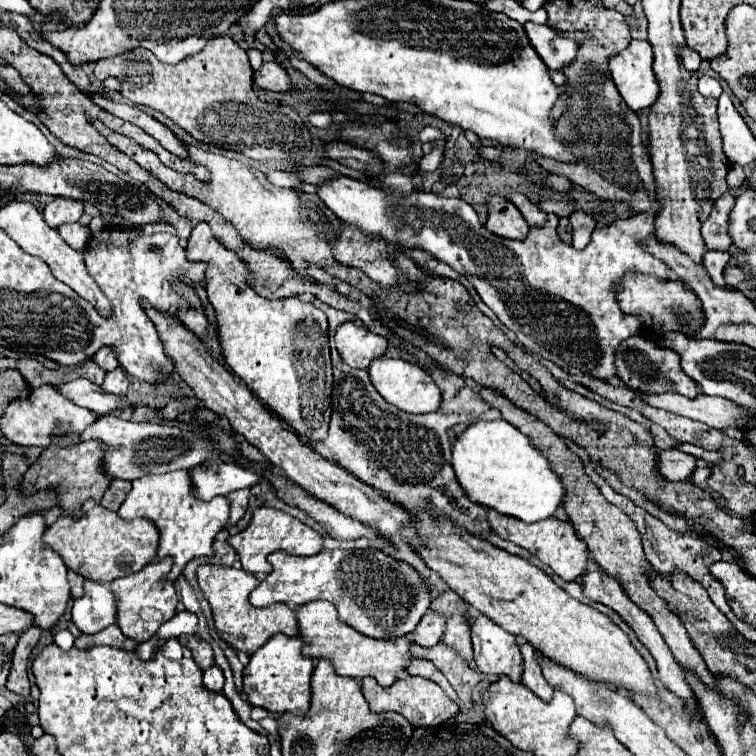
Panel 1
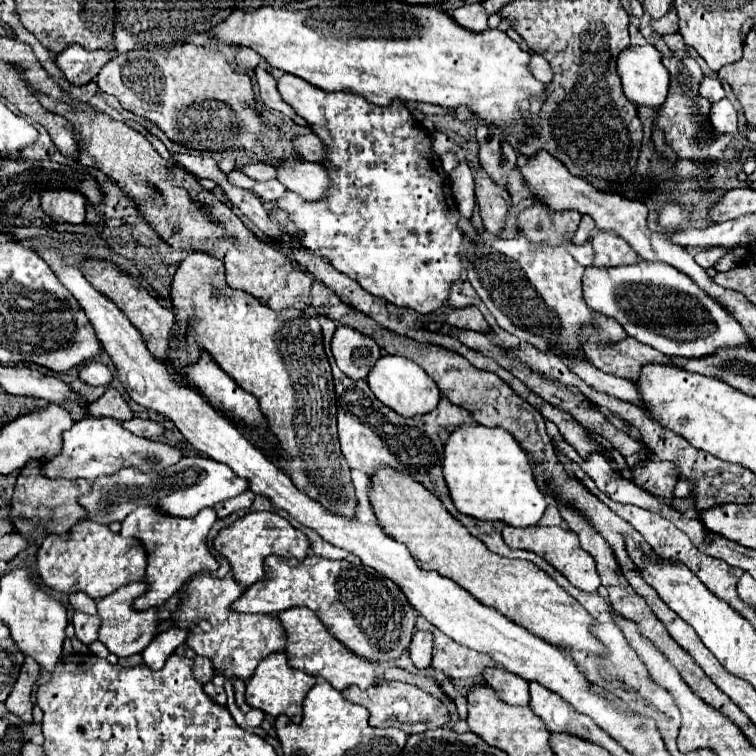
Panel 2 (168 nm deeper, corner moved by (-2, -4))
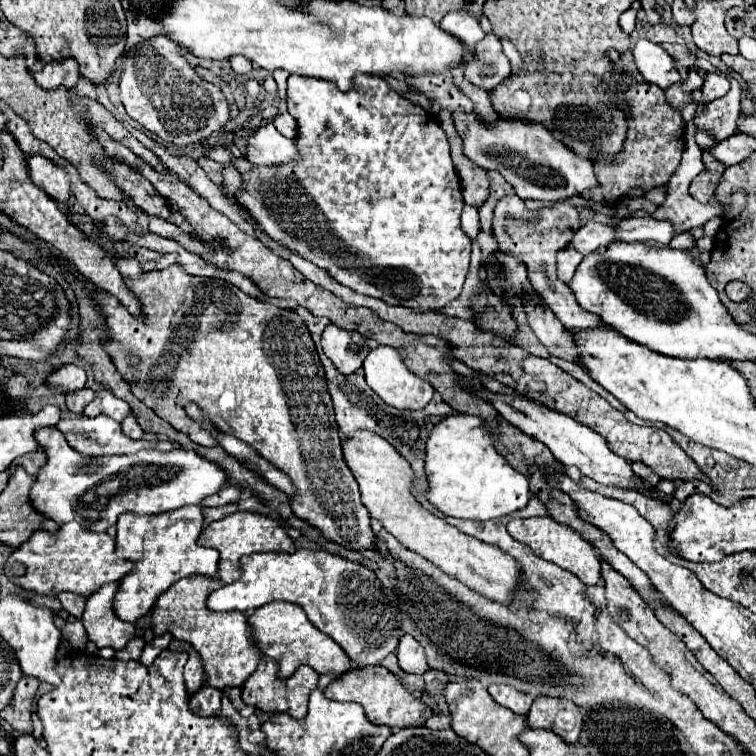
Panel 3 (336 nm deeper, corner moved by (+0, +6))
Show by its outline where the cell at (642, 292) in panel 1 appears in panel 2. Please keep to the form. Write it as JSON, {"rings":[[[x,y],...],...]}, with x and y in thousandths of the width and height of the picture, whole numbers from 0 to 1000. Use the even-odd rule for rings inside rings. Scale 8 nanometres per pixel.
{"rings":[[[847,344],[841,352],[815,352],[815,354],[775,354],[772,360],[772,397],[783,410],[794,410],[796,415],[804,415],[807,421],[815,421],[831,444],[841,447],[844,452],[852,452],[857,458],[865,458],[868,463],[884,468],[884,471],[899,471],[899,474],[926,474],[929,468],[939,468],[950,458],[989,458],[989,447],[984,447],[984,437],[979,437],[979,429],[958,413],[958,407],[950,405],[950,399],[942,399],[931,384],[926,384],[913,368],[905,368],[892,352],[876,349],[876,347],[852,347]]]}

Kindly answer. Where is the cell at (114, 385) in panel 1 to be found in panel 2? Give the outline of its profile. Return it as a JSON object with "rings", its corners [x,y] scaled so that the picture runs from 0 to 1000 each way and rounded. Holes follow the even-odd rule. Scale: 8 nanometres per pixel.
{"rings":[[[143,513],[135,526],[122,532],[122,537],[116,537],[116,548],[127,550],[127,553],[130,550],[146,550],[146,553],[153,553],[159,558],[175,553],[172,537],[167,534],[167,529],[161,526],[161,521],[153,513]]]}

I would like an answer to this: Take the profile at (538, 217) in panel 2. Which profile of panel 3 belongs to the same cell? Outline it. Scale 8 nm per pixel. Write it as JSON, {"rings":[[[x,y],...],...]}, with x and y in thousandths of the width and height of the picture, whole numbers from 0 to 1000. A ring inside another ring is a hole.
{"rings":[[[683,257],[667,259],[656,270],[653,291],[651,291],[651,310],[659,317],[659,328],[664,328],[664,333],[669,336],[683,339],[698,354],[698,370],[704,381],[717,392],[717,397],[730,407],[730,413],[741,421],[741,426],[751,437],[778,437],[796,431],[796,423],[791,423],[791,418],[783,418],[780,413],[765,405],[751,378],[735,365],[735,336],[738,331],[754,323],[765,302],[767,302],[767,291],[765,291],[765,278],[759,272],[743,267],[738,272],[704,280],[693,272],[693,265],[685,262]]]}

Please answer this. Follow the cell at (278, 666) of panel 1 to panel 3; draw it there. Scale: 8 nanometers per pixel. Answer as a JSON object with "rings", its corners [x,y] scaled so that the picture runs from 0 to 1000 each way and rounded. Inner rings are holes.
{"rings":[[[352,873],[320,907],[320,926],[347,942],[376,942],[386,950],[402,950],[407,942],[407,923],[410,915],[421,910],[421,892],[410,881],[397,881],[384,897],[373,899],[365,894],[365,876]]]}

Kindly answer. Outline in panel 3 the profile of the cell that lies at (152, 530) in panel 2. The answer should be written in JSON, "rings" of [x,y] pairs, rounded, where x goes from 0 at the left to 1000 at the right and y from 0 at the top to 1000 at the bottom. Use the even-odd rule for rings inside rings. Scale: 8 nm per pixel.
{"rings":[[[241,669],[235,675],[201,680],[201,683],[177,683],[161,680],[156,685],[153,706],[153,735],[175,743],[175,754],[161,765],[156,786],[151,788],[151,810],[161,815],[164,823],[180,823],[188,817],[230,770],[246,762],[283,762],[288,751],[288,730],[262,722],[259,714],[270,698],[265,669]]]}

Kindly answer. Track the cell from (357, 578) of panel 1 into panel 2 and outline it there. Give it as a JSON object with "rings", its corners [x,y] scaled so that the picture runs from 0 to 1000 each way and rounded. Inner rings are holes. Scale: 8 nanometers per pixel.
{"rings":[[[418,733],[405,735],[399,743],[354,735],[349,741],[349,757],[349,765],[333,772],[320,791],[307,799],[312,810],[368,812],[389,802],[405,802],[415,807],[437,839],[455,849],[468,865],[497,876],[526,870],[545,849],[553,810],[516,765],[503,762],[489,749],[460,741],[434,741]]]}

